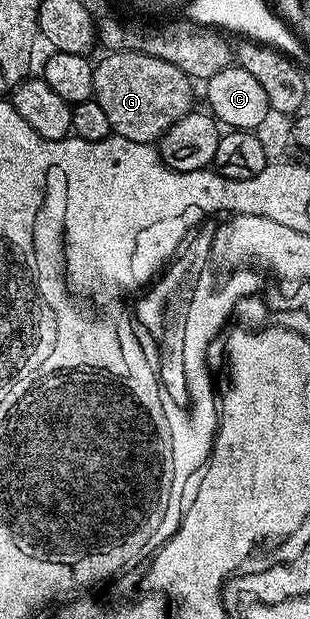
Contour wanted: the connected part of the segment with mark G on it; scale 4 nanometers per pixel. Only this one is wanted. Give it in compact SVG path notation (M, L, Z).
M118 50L105 53L103 56L105 58L100 63L98 61L95 63L92 72L94 76L92 92L96 102L102 104L106 117L110 119L113 134L122 136L126 140L152 144L193 109L193 79L182 73L167 57L155 58L149 54L141 54L139 50Z

